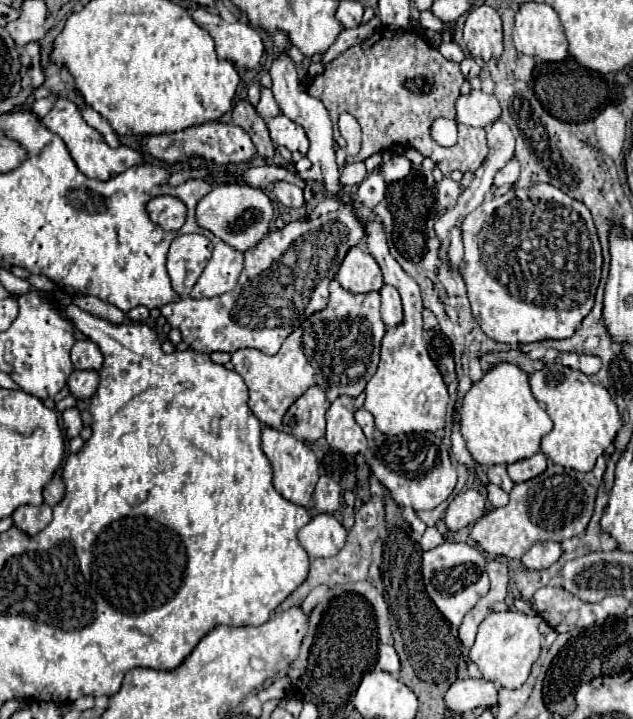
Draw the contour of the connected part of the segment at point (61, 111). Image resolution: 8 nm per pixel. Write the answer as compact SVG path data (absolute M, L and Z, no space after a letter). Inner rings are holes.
M59 97L59 99L55 101L53 109L43 117L43 123L45 123L45 127L47 127L49 131L53 131L55 135L59 135L59 137L65 141L65 145L67 145L67 149L69 149L69 153L71 153L75 165L79 167L79 171L81 171L83 175L91 177L91 179L107 181L107 179L111 179L111 177L123 173L125 169L143 163L143 157L141 157L139 151L133 151L133 149L129 149L129 147L111 149L111 147L103 141L103 137L83 121L83 117L81 117L77 105L71 103L69 99Z

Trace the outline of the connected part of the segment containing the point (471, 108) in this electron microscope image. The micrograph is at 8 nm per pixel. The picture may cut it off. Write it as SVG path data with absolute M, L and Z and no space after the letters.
M481 89L461 95L457 99L457 121L469 127L487 127L501 115L501 107L495 95L487 95Z

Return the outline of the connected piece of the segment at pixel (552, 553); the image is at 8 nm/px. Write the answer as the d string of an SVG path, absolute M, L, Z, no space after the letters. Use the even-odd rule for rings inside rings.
M535 543L523 557L523 565L527 569L545 569L551 567L561 557L561 545L559 543Z

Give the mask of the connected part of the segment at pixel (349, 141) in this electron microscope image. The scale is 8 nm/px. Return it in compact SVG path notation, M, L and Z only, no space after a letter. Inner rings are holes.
M350 113L340 115L338 127L341 135L346 140L346 147L339 148L339 151L336 151L336 162L339 163L339 167L343 169L343 165L345 165L345 155L349 155L351 152L354 152L354 155L356 155L359 152L362 132L358 121Z

